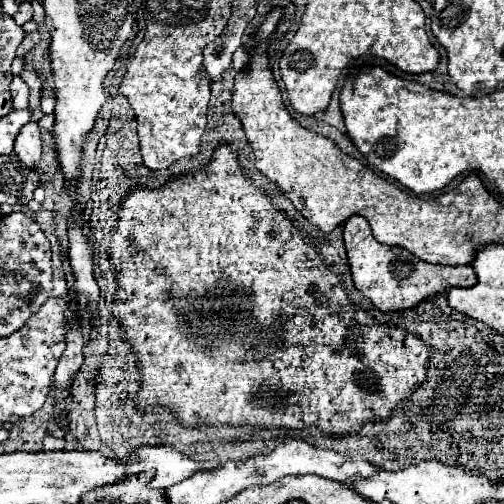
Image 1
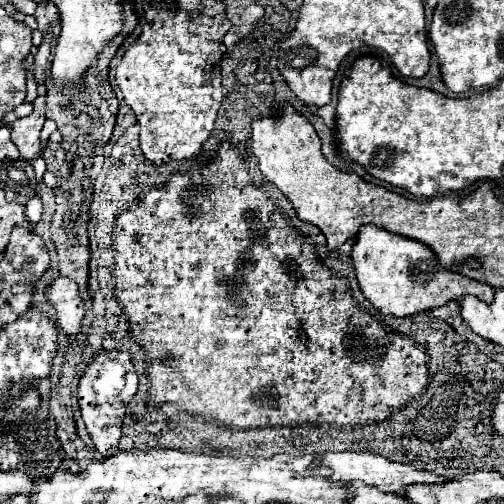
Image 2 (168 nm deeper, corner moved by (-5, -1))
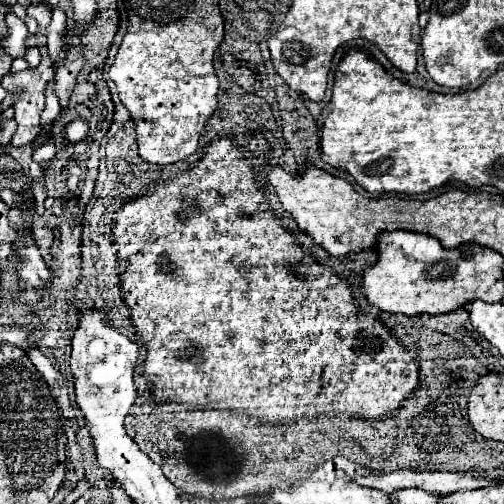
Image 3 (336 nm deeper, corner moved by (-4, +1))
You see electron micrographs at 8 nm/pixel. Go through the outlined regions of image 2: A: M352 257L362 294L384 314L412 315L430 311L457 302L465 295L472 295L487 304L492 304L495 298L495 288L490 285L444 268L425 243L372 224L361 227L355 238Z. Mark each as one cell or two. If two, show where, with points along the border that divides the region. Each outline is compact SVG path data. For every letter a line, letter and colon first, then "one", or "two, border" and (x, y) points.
A: one

